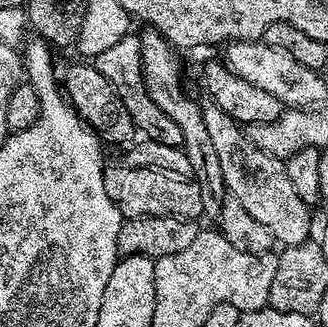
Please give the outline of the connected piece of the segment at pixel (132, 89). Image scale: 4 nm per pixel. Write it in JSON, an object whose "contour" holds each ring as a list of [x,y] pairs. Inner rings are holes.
{"contour":[[[131,33],[120,37],[120,41],[116,41],[116,45],[104,49],[104,53],[93,56],[92,62],[97,71],[104,73],[104,77],[108,77],[108,85],[112,85],[112,89],[116,89],[116,93],[120,93],[120,101],[124,101],[128,113],[132,113],[135,128],[141,134],[143,131],[146,134],[143,136],[147,140],[169,147],[182,147],[180,125],[176,125],[176,121],[172,121],[172,117],[168,117],[168,113],[164,113],[164,109],[160,109],[160,105],[156,105],[156,101],[152,101],[146,88],[146,74],[142,68],[142,53],[137,34]]]}

